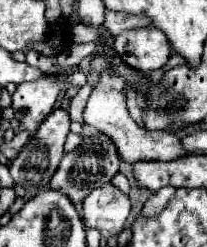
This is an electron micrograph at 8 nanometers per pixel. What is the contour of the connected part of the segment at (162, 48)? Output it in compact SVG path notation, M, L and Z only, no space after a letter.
M156 27L122 31L118 37L114 37L114 49L118 55L122 55L122 59L126 59L128 67L142 73L160 69L170 55L170 43Z

